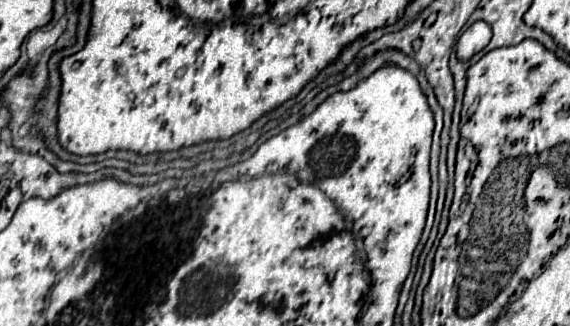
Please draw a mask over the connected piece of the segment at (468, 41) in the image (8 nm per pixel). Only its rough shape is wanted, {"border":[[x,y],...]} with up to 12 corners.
{"border":[[476,21],[456,43],[462,61],[482,51],[490,41],[490,27]]}

